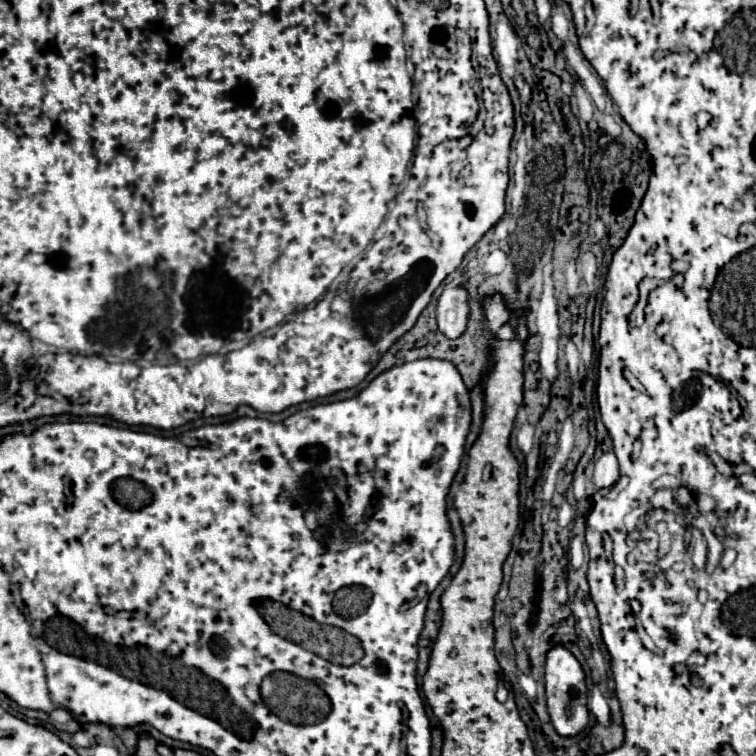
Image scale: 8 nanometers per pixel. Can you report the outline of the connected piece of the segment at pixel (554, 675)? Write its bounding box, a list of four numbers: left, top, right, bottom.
[545,645,589,737]

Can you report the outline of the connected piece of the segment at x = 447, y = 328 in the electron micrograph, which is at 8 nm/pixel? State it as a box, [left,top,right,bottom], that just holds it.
[436,287,469,339]

